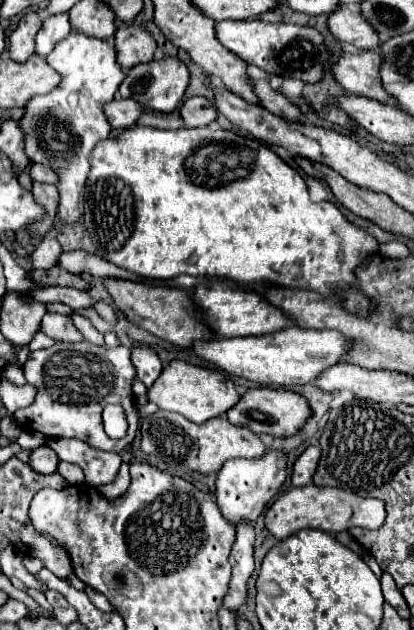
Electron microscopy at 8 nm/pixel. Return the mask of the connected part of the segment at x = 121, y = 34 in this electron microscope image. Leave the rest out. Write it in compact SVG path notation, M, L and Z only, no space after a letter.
M133 24L127 26L127 28L119 28L115 32L113 46L115 46L115 52L117 52L119 66L123 66L125 72L131 70L137 64L151 62L153 52L157 48L151 34L145 32L141 26L133 26Z

